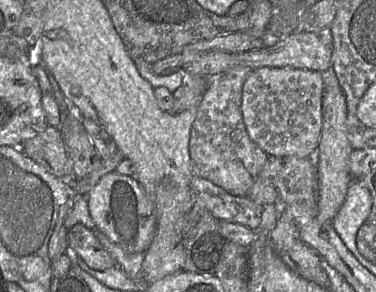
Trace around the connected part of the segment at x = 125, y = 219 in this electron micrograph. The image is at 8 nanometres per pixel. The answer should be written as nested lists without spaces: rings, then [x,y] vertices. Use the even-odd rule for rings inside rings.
[[[117,171],[104,175],[87,195],[90,215],[108,239],[128,253],[144,253],[156,233],[154,201],[133,176]]]

